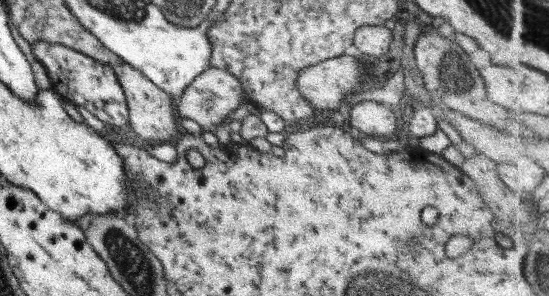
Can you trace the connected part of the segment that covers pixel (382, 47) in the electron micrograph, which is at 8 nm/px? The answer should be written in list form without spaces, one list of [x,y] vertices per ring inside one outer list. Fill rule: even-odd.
[[[366,25],[355,31],[353,45],[364,55],[386,55],[392,43],[392,30],[384,26]]]

